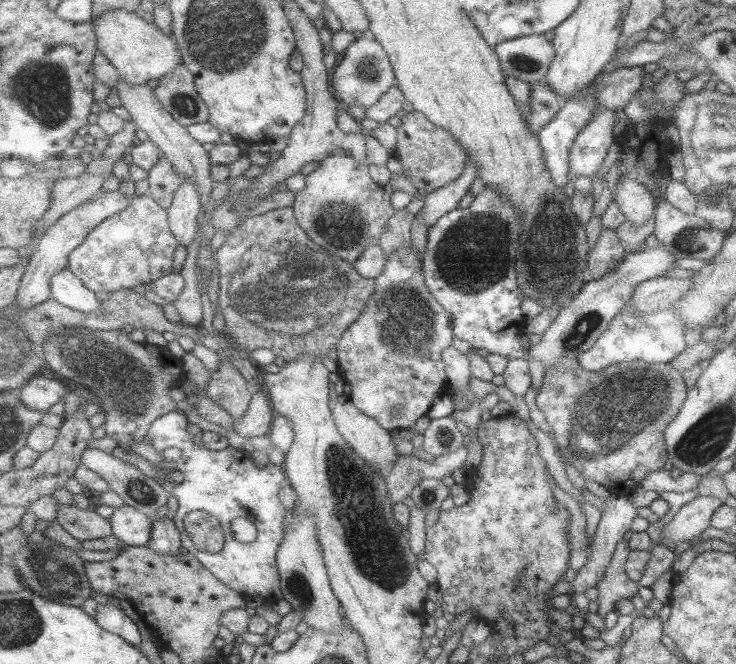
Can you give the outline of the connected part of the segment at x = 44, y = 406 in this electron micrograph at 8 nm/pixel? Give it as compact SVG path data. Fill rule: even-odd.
M41 374L24 387L22 399L30 409L48 412L52 406L56 406L74 388L74 385L66 386L64 382L54 380L52 376L47 378Z

